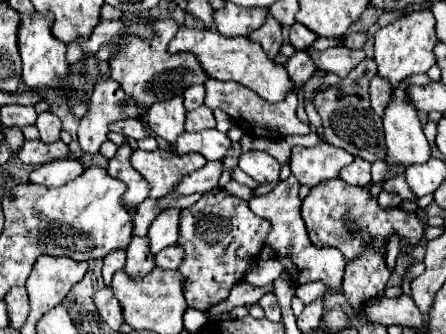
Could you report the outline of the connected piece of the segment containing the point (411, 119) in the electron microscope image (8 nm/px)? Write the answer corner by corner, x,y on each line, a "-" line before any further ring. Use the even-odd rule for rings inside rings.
422,74
422,76
410,76
410,80
406,80
406,84
402,84
402,88
394,88
392,90
392,98
390,98
390,104
386,106
384,110
384,116
382,116
382,122
384,122
384,136
386,136
386,152
388,152
388,158
386,162
388,164
404,164
404,166
410,166
410,164
422,164
430,158
430,146
428,146
428,140
422,132
422,124
418,120
418,112
416,108
410,104
410,98
408,98
408,88
414,86
414,84
428,84
428,76

